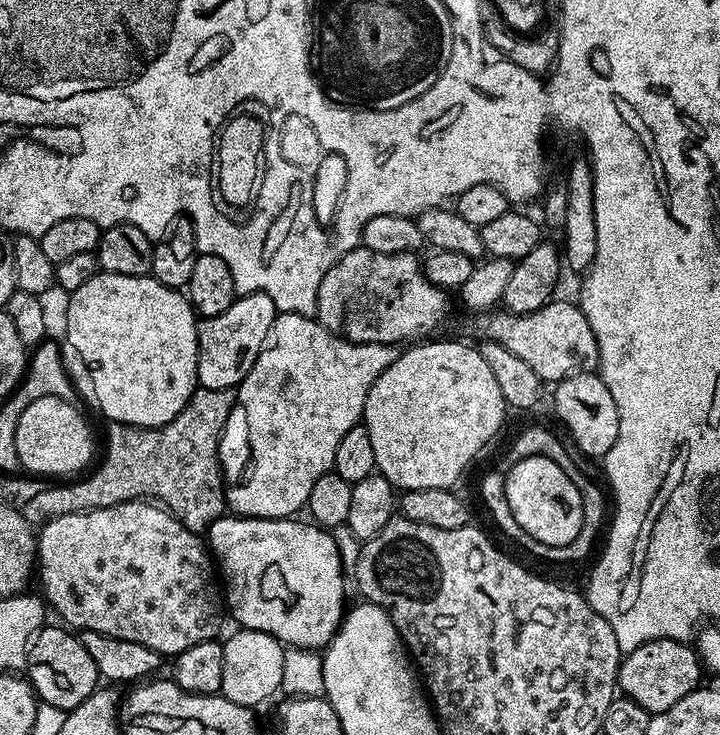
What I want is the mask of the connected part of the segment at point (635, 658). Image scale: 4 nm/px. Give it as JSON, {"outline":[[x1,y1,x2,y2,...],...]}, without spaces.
{"outline":[[651,640,627,653,620,662,618,688,650,714,665,712,686,694,701,687,702,665,696,649,683,640]]}

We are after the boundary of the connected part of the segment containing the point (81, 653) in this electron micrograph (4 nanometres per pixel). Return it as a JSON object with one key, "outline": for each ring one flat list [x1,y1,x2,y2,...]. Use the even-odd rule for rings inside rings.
{"outline":[[45,626,37,632,28,649,26,679,43,703,71,710,92,696,102,677,94,666,94,658,86,654,86,646,82,646,79,635,73,634,67,627,59,627]]}

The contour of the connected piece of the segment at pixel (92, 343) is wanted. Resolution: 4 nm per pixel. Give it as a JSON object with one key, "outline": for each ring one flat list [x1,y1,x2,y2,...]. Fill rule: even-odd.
{"outline":[[100,272,86,286,74,290,67,297,68,300,68,344,88,363,88,376,92,379,92,392,96,395,96,404,109,417,109,421,117,424,133,424,136,428,161,428,166,422,170,422,186,406,186,402,198,387,196,367,198,366,198,323,197,313,188,301,183,291,162,286,149,274,146,276,123,276,122,274,110,274]]}

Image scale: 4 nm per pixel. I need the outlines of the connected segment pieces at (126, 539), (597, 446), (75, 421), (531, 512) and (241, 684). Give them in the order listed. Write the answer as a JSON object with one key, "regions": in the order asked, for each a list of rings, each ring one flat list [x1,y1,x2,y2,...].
{"regions":[[[147,499,124,500,109,508,92,508,89,512,71,512,56,516,53,520,43,521,36,538,36,568,38,569,39,591,46,601,47,607,52,608,61,616,63,623,72,630,97,632,114,638,122,638,126,642,138,642,142,646,150,646,150,650,160,653,164,658,175,658,180,653,190,650,190,646,198,646,198,642,215,640,220,632,220,608,222,612,222,592,214,575,214,560,209,549,202,543,197,533,191,532,186,525,167,508]],[[581,370,559,381,555,388,552,404,556,407,557,418,564,423,565,430,576,443,575,451,602,458,618,438,618,406,614,406,614,398,606,381,595,371]],[[57,396,38,398,22,410,22,418,18,418,18,430,14,434,14,446,18,446,20,467,25,473,35,474,40,478,64,478,67,472,76,472,84,468,92,460,92,432,84,421,82,413,76,409,77,405,71,400,63,400]],[[527,456,513,463,503,477,506,502,518,527,546,546,566,546,577,538,584,525,582,498,566,470,545,456]],[[240,628,229,640,223,641,223,646,222,686,219,695,238,706,255,709,256,704,270,699,275,692,281,691,282,658,286,648,280,641,265,632]]]}

